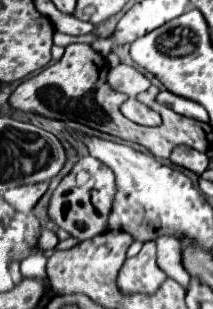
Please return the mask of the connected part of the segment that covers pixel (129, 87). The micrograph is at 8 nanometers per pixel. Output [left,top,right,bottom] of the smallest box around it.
[108,64,150,96]

